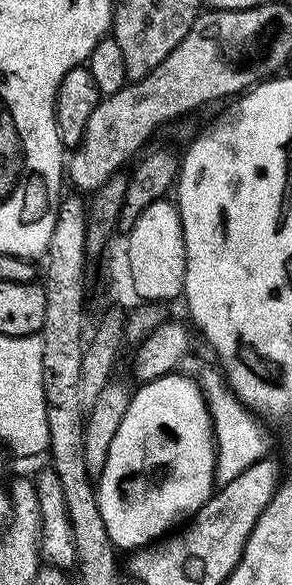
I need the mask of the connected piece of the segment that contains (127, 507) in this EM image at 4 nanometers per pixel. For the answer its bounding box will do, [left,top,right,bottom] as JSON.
[95,372,217,552]

